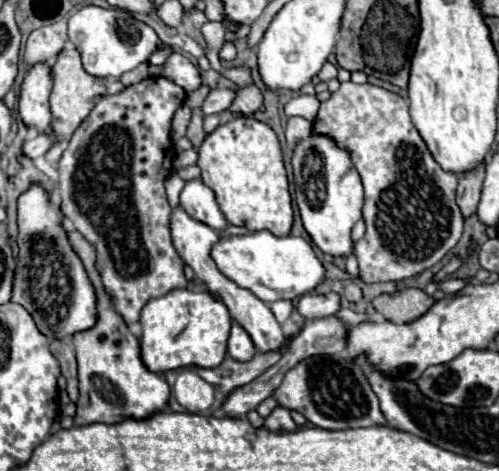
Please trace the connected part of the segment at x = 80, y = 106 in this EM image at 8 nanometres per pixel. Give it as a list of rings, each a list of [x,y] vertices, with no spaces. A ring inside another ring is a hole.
[[[66,46],[60,54],[58,60],[52,68],[52,94],[50,94],[50,110],[52,110],[52,130],[62,136],[62,138],[70,138],[70,134],[74,134],[74,130],[80,126],[80,122],[90,114],[90,110],[94,108],[94,104],[98,102],[98,98],[106,96],[106,94],[118,94],[124,90],[124,84],[116,78],[96,78],[90,76],[80,62],[80,52],[74,46]]]

